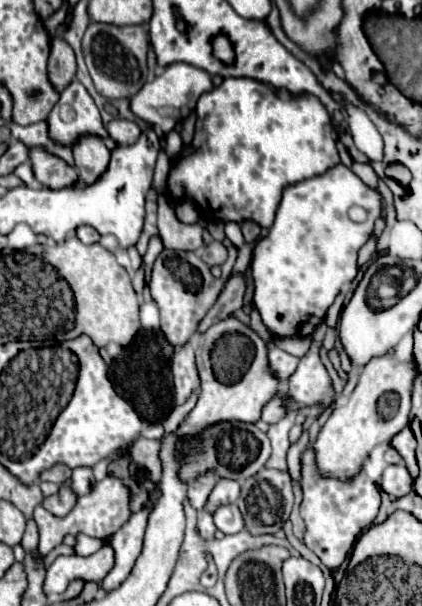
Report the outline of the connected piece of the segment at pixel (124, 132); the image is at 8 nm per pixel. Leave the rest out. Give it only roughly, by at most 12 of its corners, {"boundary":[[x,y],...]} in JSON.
{"boundary":[[113,119],[107,131],[119,145],[133,145],[141,135],[139,125]]}

